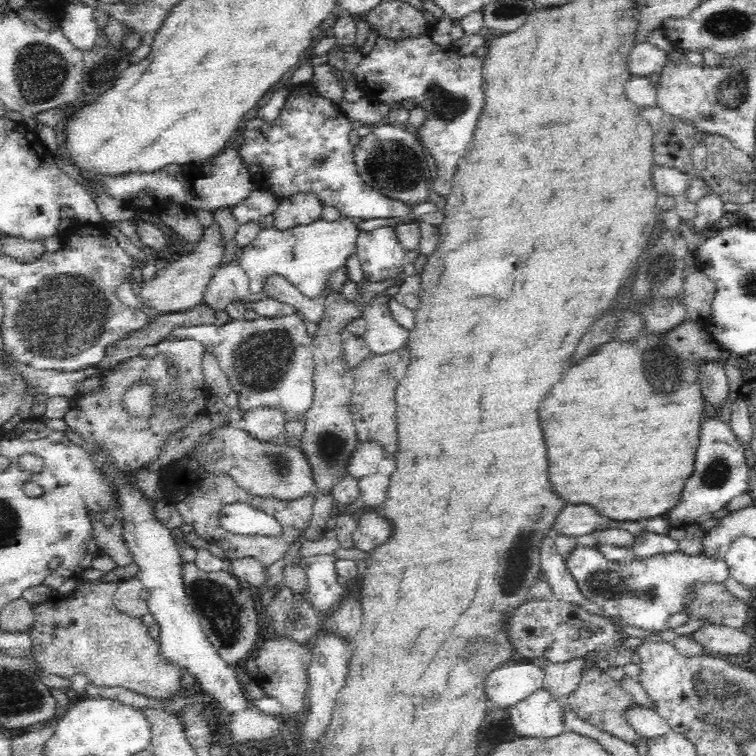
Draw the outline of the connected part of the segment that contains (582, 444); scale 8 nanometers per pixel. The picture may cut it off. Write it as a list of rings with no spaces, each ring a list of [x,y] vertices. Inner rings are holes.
[[[687,319],[680,326],[676,326],[674,330],[668,332],[668,334],[660,334],[658,336],[657,334],[646,333],[638,336],[634,342],[608,342],[608,344],[602,344],[596,354],[592,354],[592,356],[584,358],[580,364],[572,366],[552,386],[548,398],[538,406],[538,418],[540,418],[544,442],[546,442],[546,452],[548,452],[546,454],[548,456],[548,474],[550,474],[550,484],[554,488],[554,494],[558,494],[566,504],[588,504],[588,506],[596,508],[598,514],[602,514],[602,516],[606,516],[610,520],[644,522],[647,518],[664,517],[666,512],[670,508],[674,508],[674,504],[680,500],[682,486],[684,486],[686,478],[692,476],[694,470],[694,454],[696,454],[696,449],[699,445],[700,424],[702,424],[703,411],[705,409],[705,398],[696,378],[698,372],[697,364],[706,359],[718,359],[724,364],[726,360],[733,357],[734,354],[721,344],[718,344],[712,338],[712,335],[706,332],[702,322]]]

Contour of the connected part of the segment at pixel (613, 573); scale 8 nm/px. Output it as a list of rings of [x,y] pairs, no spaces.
[[[577,546],[570,558],[566,558],[566,566],[582,594],[607,616],[652,632],[666,630],[669,617],[690,603],[691,597],[687,594],[692,581],[723,583],[730,576],[725,557],[712,557],[702,550],[700,554],[686,554],[684,550],[676,549],[642,560],[610,561],[597,547]]]

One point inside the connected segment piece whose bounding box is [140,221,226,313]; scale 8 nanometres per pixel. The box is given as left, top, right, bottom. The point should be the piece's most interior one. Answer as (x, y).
(180, 285)

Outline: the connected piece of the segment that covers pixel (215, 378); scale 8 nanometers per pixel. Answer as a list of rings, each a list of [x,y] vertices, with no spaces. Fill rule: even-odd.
[[[207,350],[202,362],[205,385],[211,396],[220,397],[228,408],[238,408],[240,400],[219,362]]]

